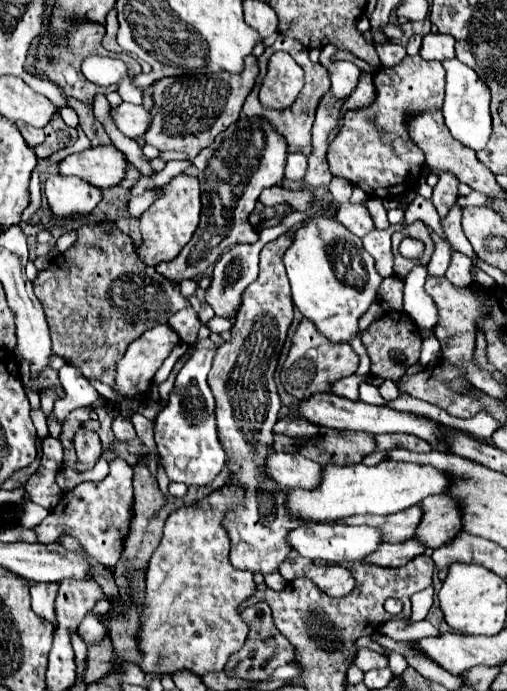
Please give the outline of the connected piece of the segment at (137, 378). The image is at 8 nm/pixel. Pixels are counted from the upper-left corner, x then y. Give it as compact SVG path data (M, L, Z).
M168 323L144 331L140 335L140 339L132 341L126 355L118 361L118 373L116 373L116 387L114 389L118 393L122 393L124 397L146 397L146 391L148 391L156 371L162 367L164 359L172 353L172 349L176 347L178 341L180 341L178 333L174 333L174 329Z

